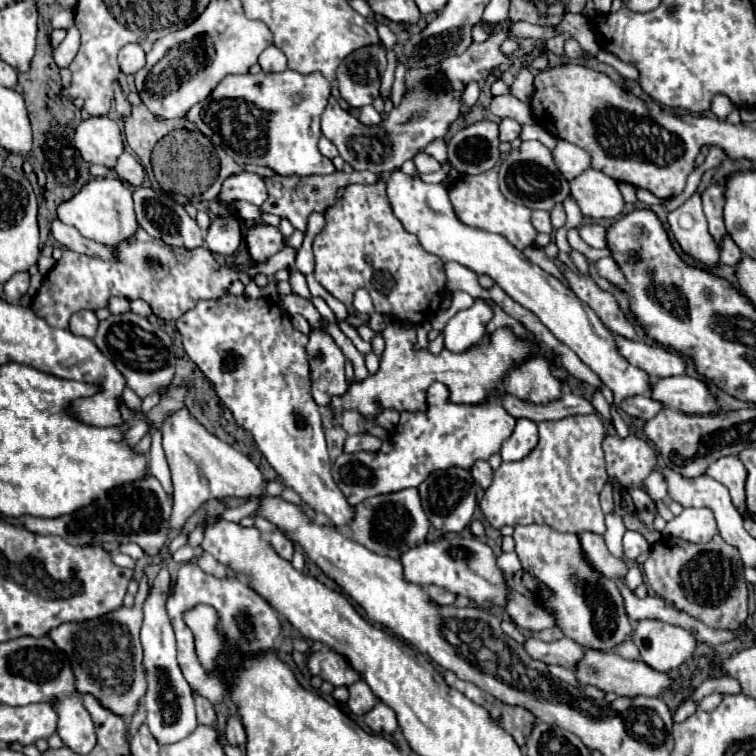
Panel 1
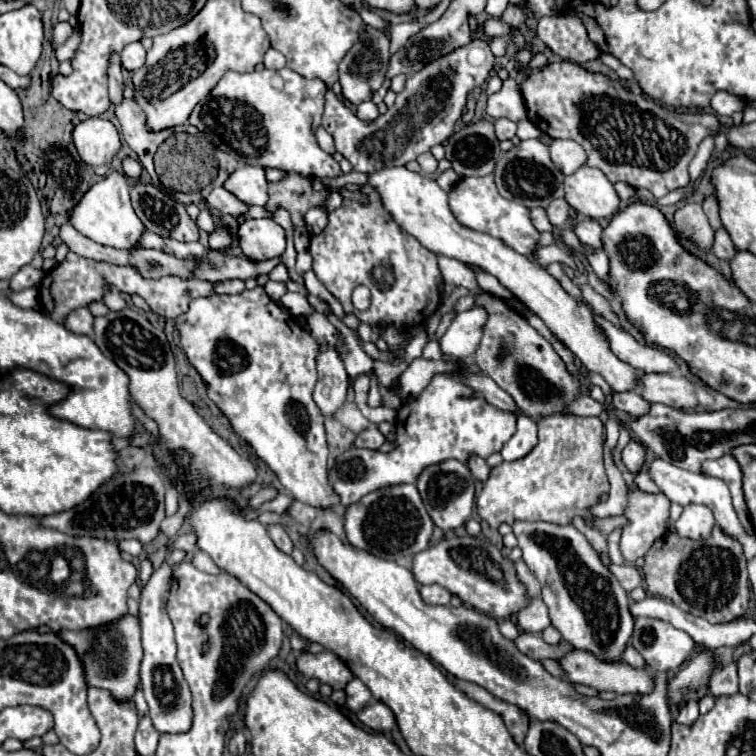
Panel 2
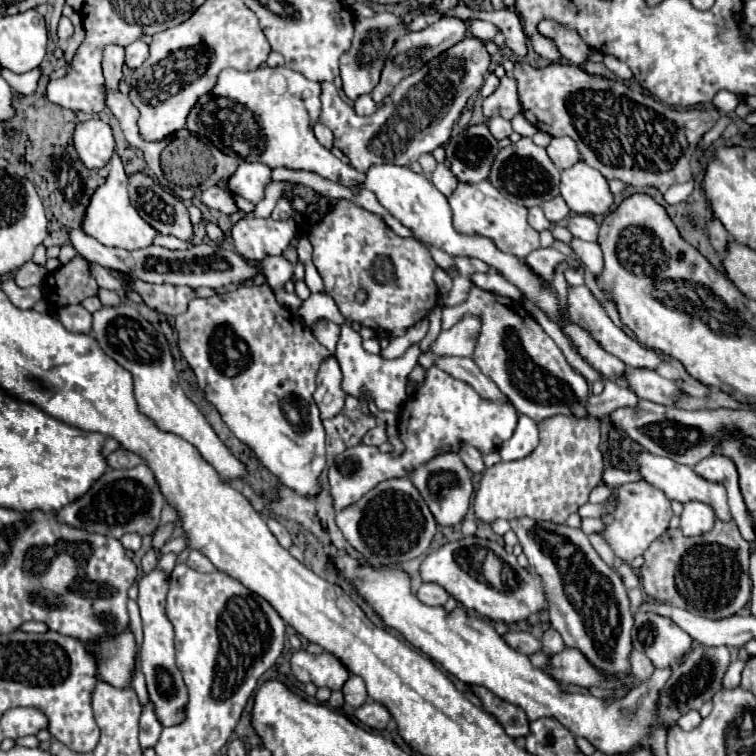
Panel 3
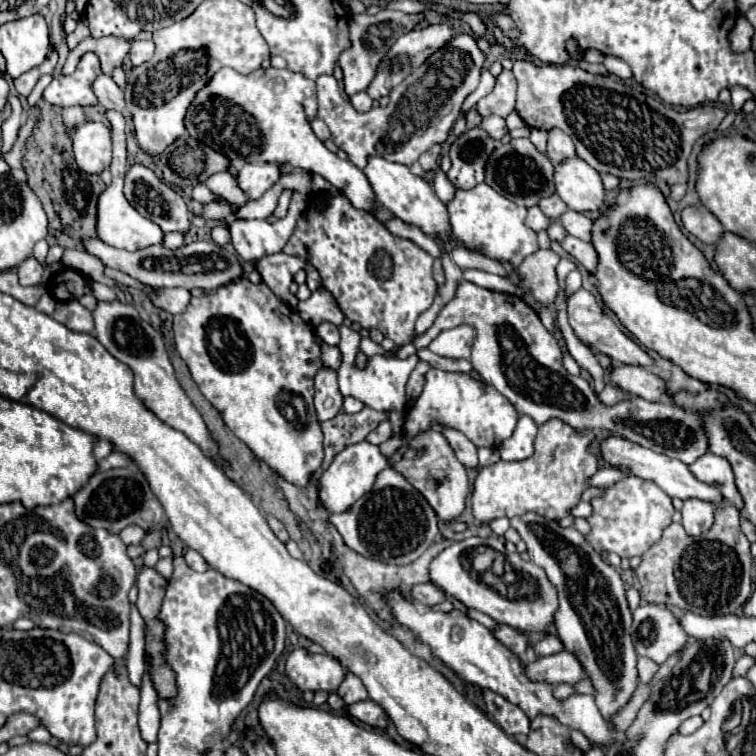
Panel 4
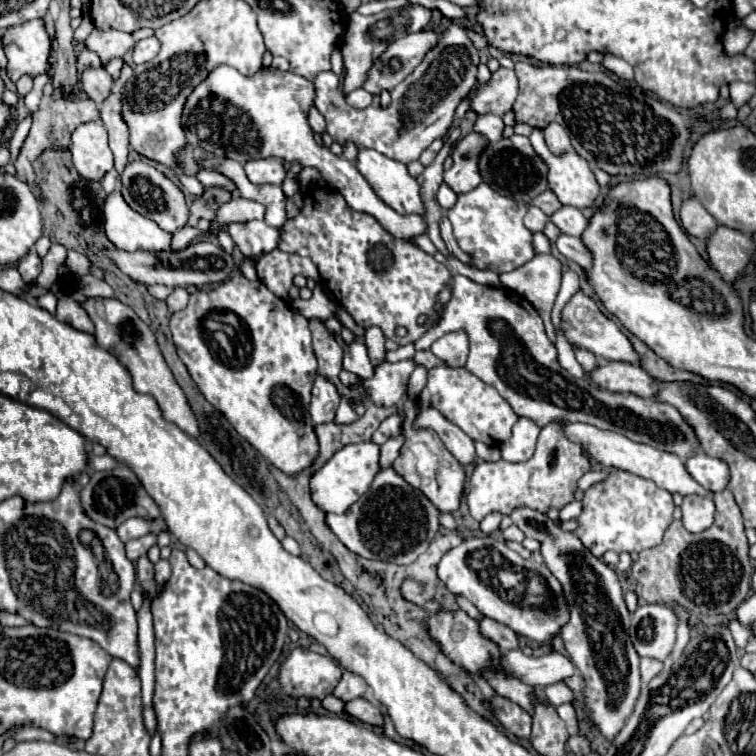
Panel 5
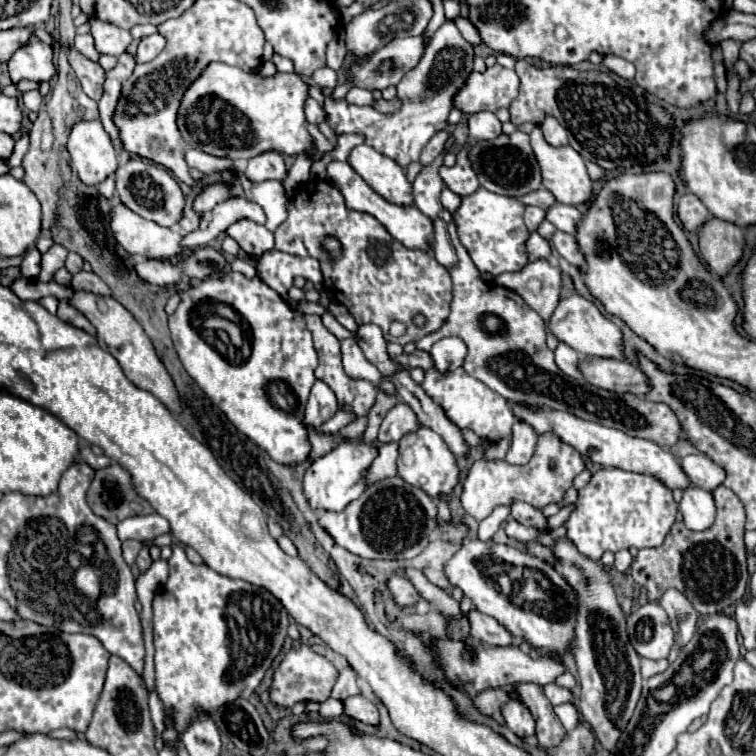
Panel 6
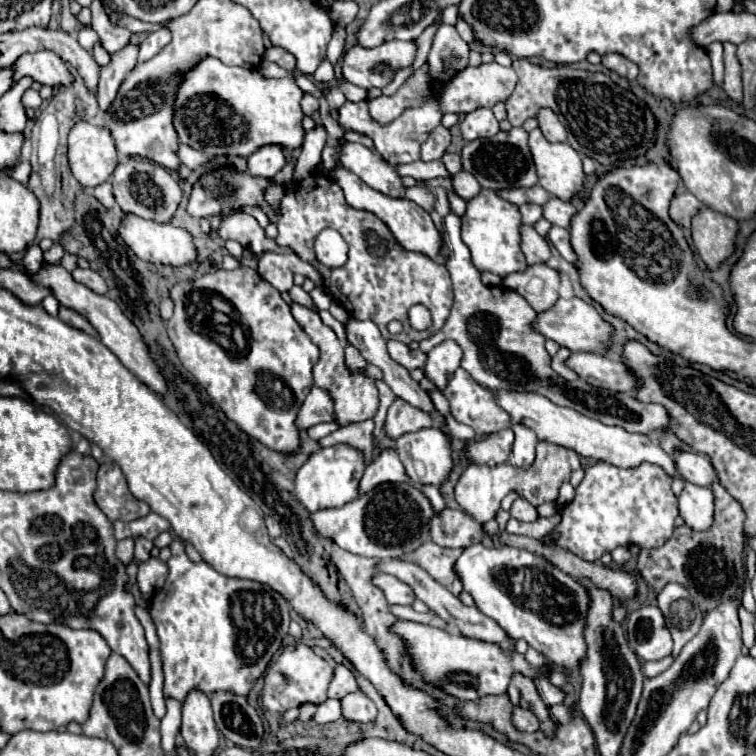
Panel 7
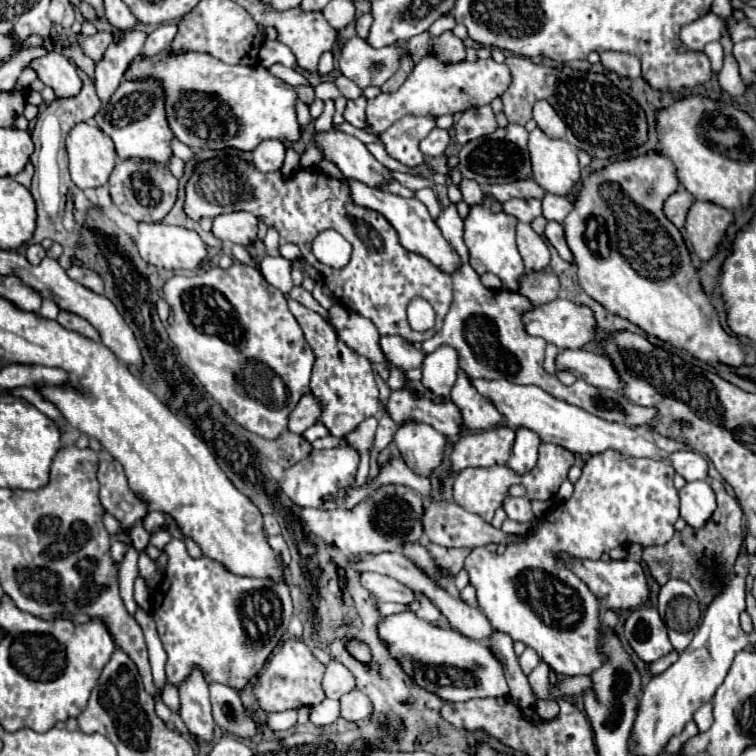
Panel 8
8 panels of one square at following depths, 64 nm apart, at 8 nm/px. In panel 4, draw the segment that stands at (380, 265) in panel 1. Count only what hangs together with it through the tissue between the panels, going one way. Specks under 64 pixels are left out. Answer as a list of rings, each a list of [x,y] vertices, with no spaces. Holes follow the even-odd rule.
[[[346,196],[314,198],[310,208],[300,216],[296,230],[290,236],[284,252],[294,256],[304,256],[306,250],[314,268],[322,276],[324,288],[336,298],[338,308],[350,322],[356,322],[366,330],[378,328],[398,346],[412,342],[414,322],[424,310],[432,306],[438,290],[438,284],[432,278],[434,258],[428,252],[424,252],[414,242],[402,238],[400,238],[400,246],[396,246],[396,236],[390,234],[388,228],[382,222],[378,222],[374,214],[358,212],[358,208],[354,208],[350,200],[346,200]]]

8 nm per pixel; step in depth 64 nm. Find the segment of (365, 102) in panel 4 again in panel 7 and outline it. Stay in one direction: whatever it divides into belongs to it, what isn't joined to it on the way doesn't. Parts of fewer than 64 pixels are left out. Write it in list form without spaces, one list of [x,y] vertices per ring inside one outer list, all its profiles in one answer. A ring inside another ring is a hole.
[[[346,80],[340,82],[340,90],[344,92],[346,100],[350,100],[350,102],[364,102],[364,100],[368,100],[368,92],[364,88],[358,88],[358,86],[354,86],[354,84],[346,82]]]

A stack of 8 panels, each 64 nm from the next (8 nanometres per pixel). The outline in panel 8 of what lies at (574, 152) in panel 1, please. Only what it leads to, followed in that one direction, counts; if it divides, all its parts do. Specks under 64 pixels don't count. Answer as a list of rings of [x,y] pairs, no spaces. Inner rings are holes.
[[[540,100],[534,104],[534,120],[536,120],[538,128],[542,132],[546,132],[546,136],[564,138],[566,124],[560,120],[560,116],[554,112],[554,108],[546,100]]]

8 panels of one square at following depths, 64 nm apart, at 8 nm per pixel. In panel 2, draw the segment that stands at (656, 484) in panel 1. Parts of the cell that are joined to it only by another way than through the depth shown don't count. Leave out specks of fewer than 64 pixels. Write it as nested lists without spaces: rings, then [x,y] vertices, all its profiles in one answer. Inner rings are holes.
[[[644,470],[644,472],[640,472],[640,474],[636,476],[636,484],[638,484],[638,488],[640,488],[640,490],[644,490],[644,492],[660,494],[660,488],[654,484],[654,480],[652,480],[652,478],[650,478],[650,474],[648,474],[648,470]]]

